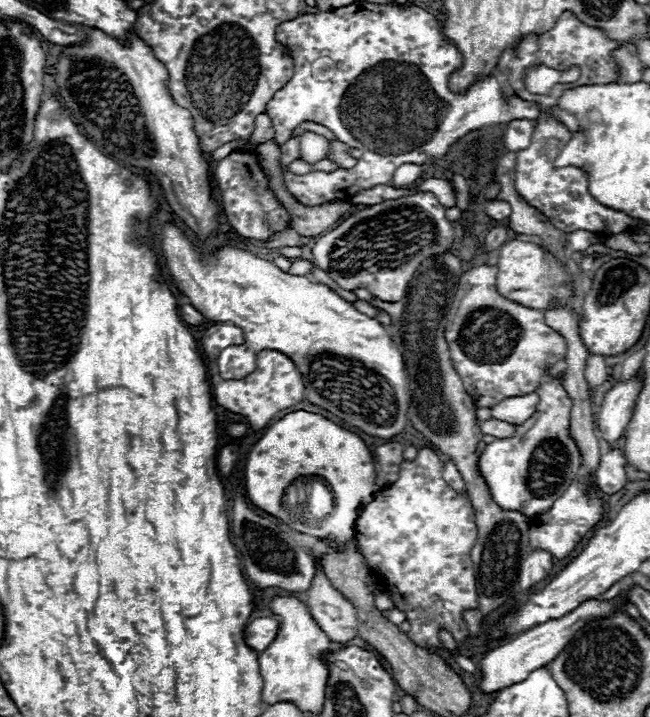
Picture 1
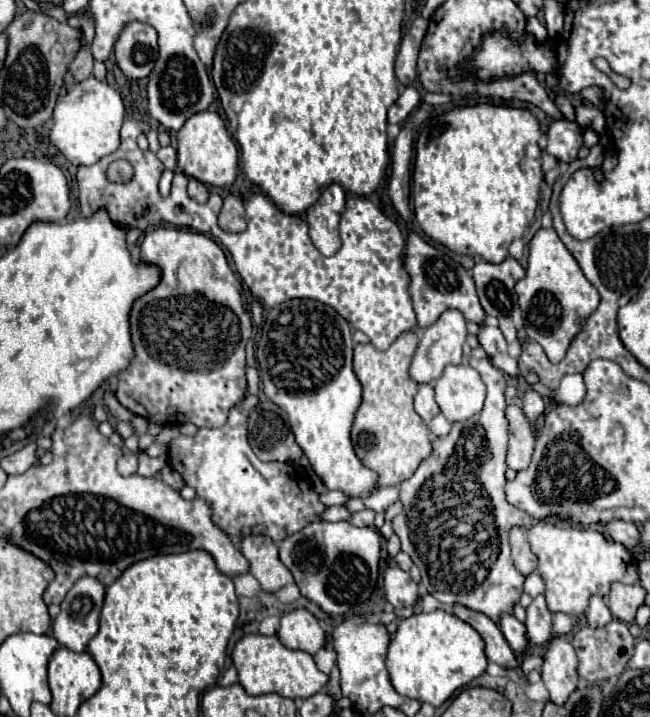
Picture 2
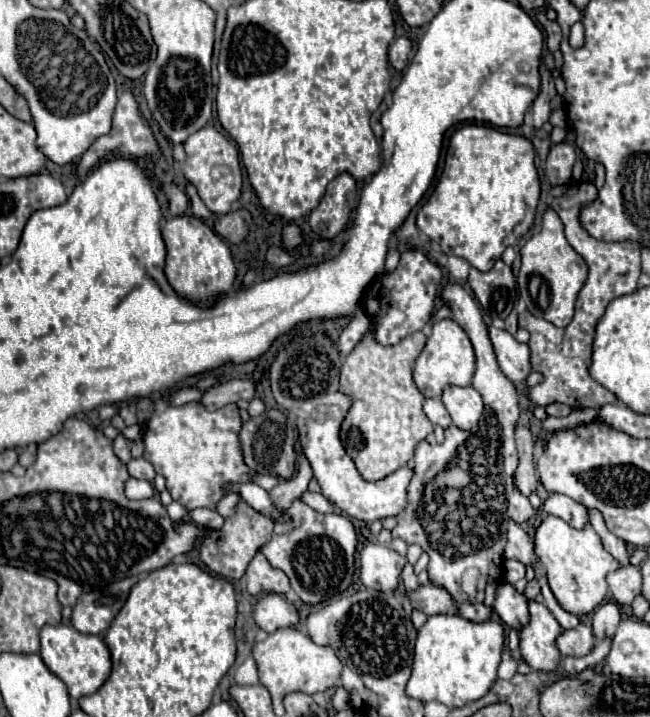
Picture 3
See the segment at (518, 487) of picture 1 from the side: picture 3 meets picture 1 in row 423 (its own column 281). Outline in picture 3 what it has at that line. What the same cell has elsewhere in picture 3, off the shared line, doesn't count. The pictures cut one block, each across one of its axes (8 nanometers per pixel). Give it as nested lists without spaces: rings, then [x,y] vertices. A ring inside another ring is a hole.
[[[294,500],[286,514],[290,516],[290,524],[276,524],[272,540],[262,546],[262,554],[274,568],[280,568],[290,578],[292,590],[304,604],[316,606],[344,592],[352,584],[358,546],[350,518],[344,514],[320,514],[302,500]]]

